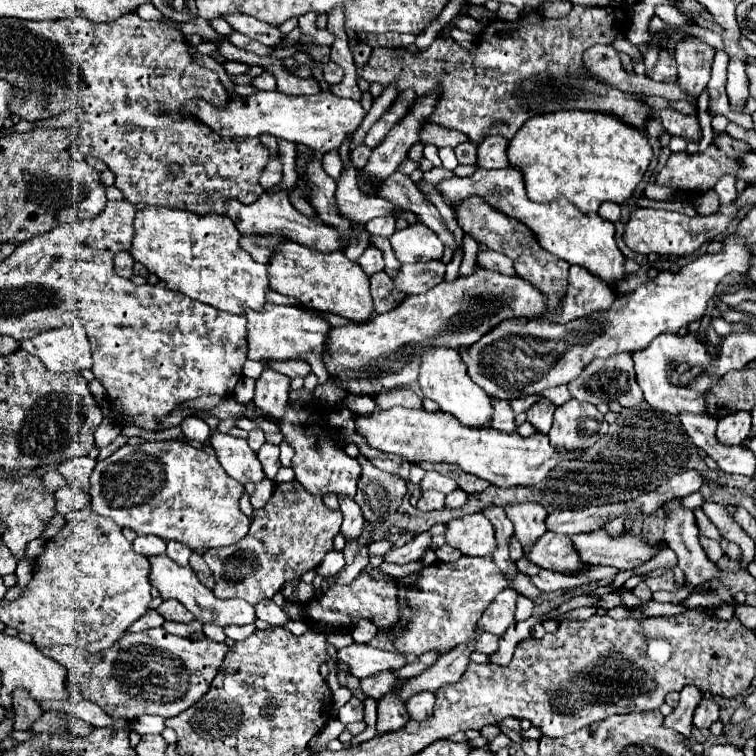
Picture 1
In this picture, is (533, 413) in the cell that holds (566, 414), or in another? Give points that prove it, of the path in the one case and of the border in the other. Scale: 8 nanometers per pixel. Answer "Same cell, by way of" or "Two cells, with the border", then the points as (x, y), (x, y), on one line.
Two cells, with the border (548, 435), (554, 421), (554, 412), (556, 407)

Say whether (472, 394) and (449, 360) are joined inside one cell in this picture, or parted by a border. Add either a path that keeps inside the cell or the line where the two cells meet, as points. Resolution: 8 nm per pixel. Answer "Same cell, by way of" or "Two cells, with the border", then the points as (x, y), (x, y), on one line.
Same cell, by way of (458, 377)

